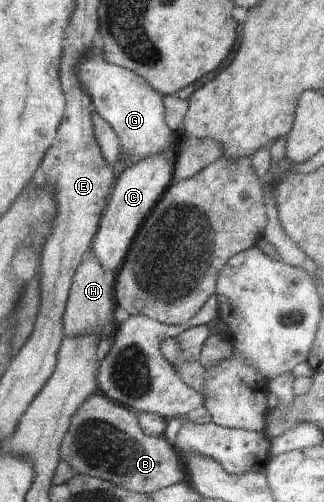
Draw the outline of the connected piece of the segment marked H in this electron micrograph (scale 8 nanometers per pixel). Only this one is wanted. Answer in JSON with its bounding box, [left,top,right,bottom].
[63,252,115,337]

